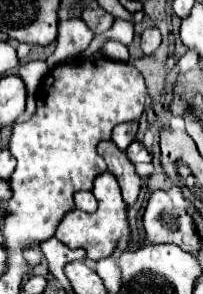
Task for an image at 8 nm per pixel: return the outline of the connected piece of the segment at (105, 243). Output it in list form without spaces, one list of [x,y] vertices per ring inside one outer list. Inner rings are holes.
[[[102,173],[96,177],[94,181],[94,195],[98,199],[98,209],[96,213],[84,213],[80,209],[72,209],[64,215],[64,219],[60,221],[58,229],[56,229],[56,239],[60,239],[64,245],[68,247],[82,247],[86,249],[90,259],[100,259],[100,257],[108,257],[112,255],[112,251],[116,249],[116,243],[120,241],[118,237],[130,235],[130,225],[128,225],[128,217],[126,217],[126,203],[122,199],[122,191],[120,185],[116,181],[116,177],[112,173]]]

